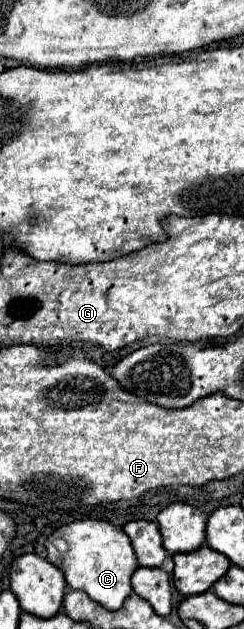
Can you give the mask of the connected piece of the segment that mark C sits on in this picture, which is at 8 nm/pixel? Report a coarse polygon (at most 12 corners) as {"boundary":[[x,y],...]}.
{"boundary":[[98,519],[58,527],[48,561],[108,611],[140,567],[124,531]]}

